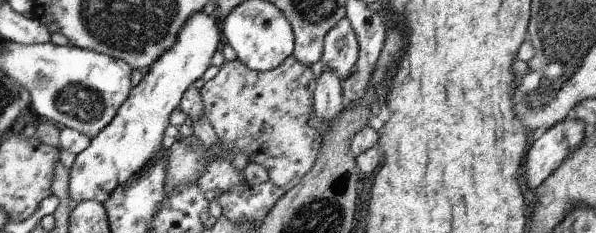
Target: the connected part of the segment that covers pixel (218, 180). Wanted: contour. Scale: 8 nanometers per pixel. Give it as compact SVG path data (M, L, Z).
M214 159L208 163L206 173L199 179L201 188L210 195L230 191L245 183L245 176L227 159Z

